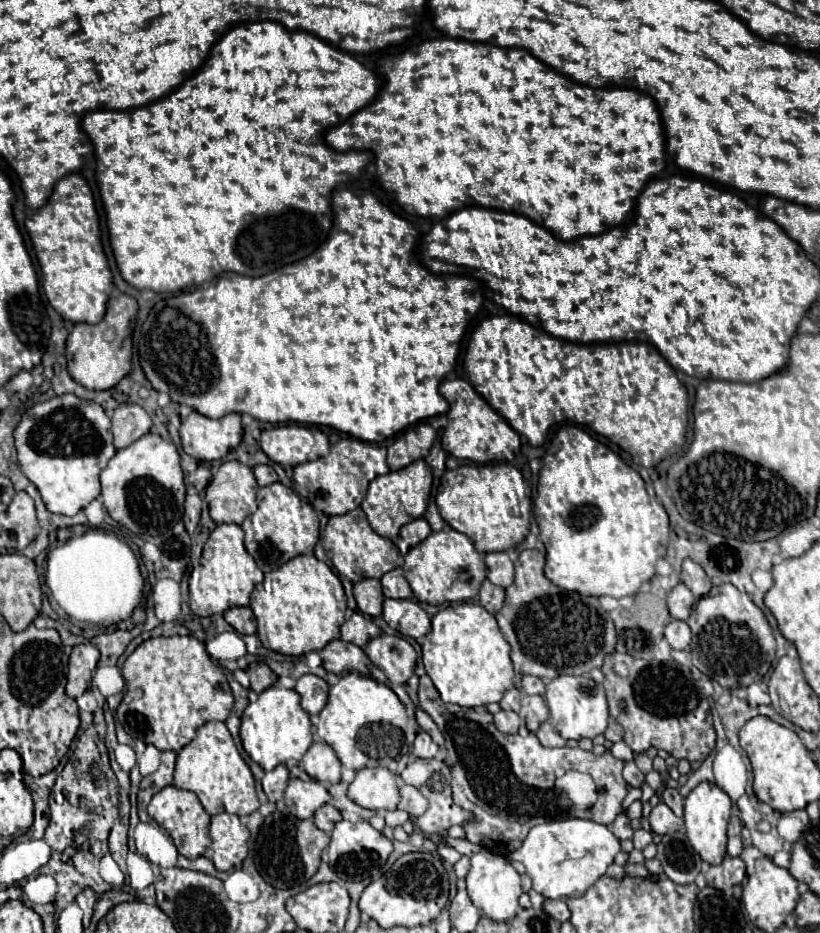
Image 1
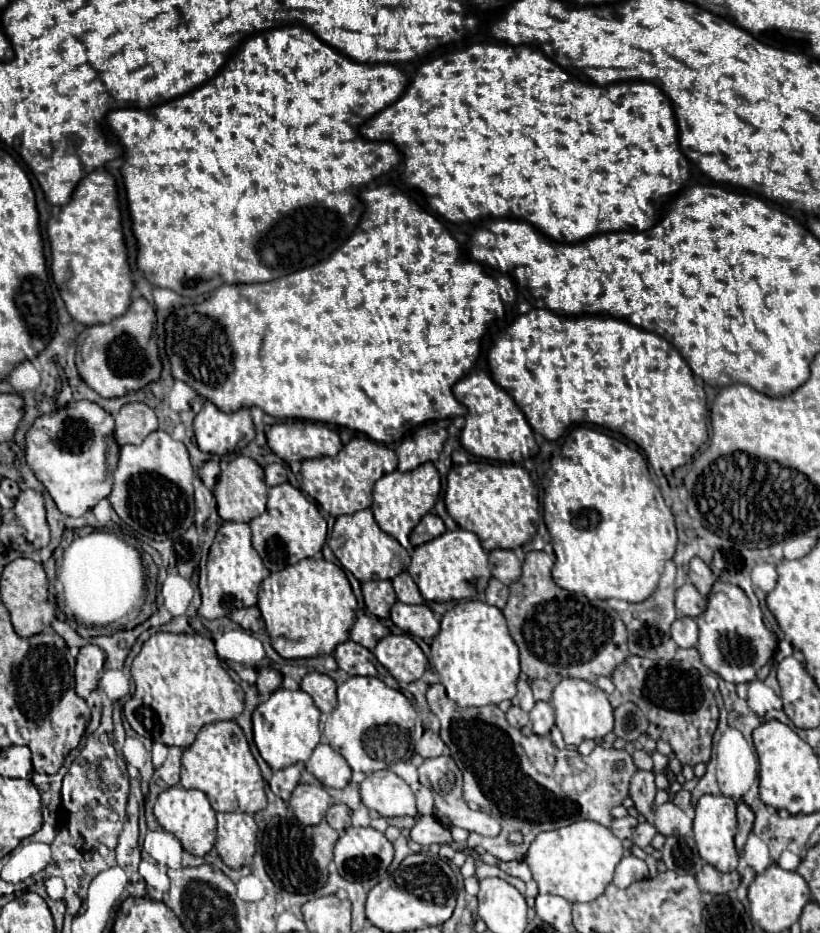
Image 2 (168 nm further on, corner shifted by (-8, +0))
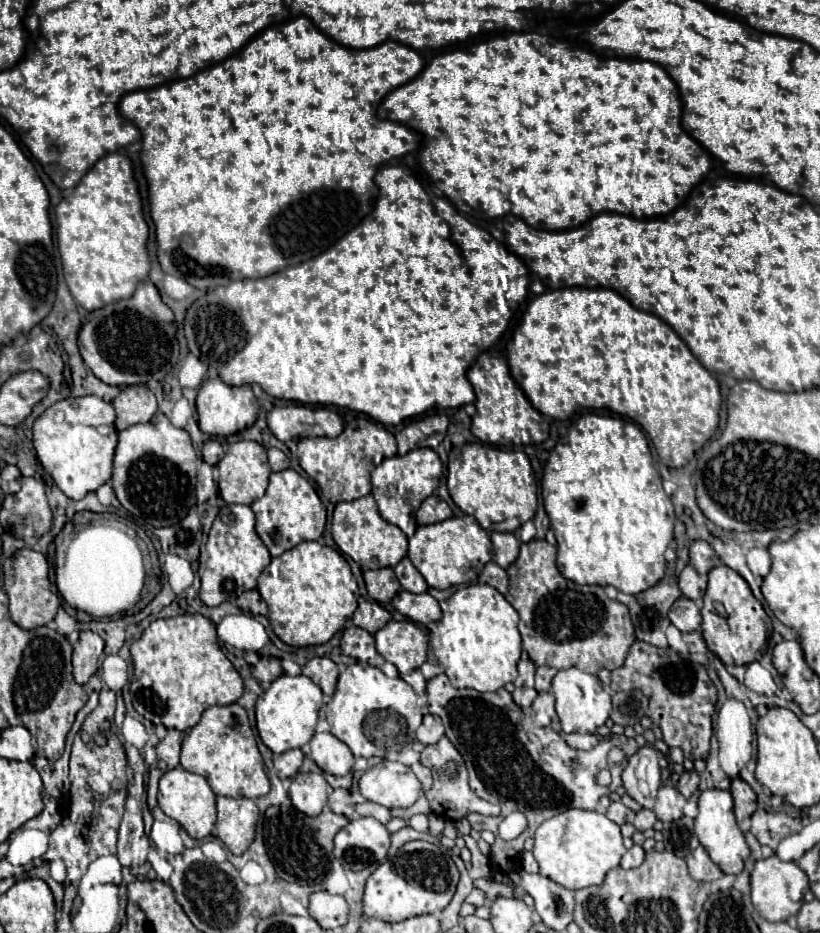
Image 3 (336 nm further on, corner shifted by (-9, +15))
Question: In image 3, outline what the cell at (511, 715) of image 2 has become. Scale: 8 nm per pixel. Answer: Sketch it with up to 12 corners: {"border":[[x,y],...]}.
{"border":[[516,688],[512,698],[528,710],[536,694],[534,688]]}

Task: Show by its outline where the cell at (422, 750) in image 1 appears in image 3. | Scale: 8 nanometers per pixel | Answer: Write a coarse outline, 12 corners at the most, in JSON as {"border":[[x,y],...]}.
{"border":[[426,714],[416,740],[436,744],[444,736],[438,716]]}

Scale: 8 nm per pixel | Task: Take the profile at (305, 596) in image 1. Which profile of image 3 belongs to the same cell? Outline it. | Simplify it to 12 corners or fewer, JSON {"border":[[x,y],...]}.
{"border":[[318,542],[258,578],[274,634],[328,642],[356,610],[346,558]]}

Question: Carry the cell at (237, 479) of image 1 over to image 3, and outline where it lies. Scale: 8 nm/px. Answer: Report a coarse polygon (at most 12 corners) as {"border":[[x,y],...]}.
{"border":[[230,444],[218,462],[226,504],[252,504],[268,486],[266,448]]}

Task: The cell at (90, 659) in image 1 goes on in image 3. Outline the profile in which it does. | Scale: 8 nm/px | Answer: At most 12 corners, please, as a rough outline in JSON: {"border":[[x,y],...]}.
{"border":[[80,632],[74,646],[74,680],[88,682],[98,670],[104,640]]}

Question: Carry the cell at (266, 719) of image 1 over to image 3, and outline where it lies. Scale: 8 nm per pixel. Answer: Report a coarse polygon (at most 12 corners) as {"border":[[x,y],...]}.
{"border":[[282,674],[256,702],[260,740],[274,754],[308,744],[320,688]]}

